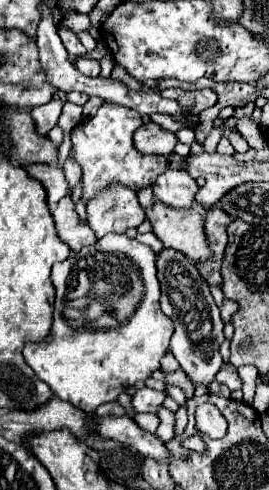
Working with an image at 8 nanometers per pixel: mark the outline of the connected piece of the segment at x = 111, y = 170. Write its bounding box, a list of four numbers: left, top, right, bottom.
[71,103,169,203]

